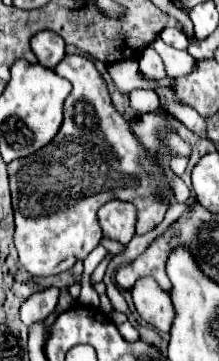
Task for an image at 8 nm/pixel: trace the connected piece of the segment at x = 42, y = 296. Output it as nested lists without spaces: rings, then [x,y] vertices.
[[[48,287],[44,291],[36,291],[32,293],[20,307],[20,319],[24,325],[32,325],[34,321],[38,319],[46,319],[56,303],[58,303],[58,295],[60,295],[60,289],[58,287]]]

